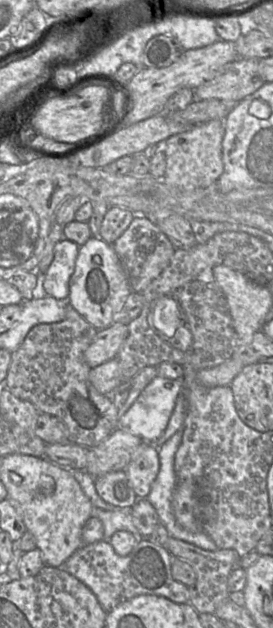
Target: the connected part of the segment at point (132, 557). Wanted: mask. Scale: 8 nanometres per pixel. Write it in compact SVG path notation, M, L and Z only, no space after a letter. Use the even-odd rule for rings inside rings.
M142 538L126 556L118 555L108 540L83 544L59 568L84 583L109 612L138 595L157 595L175 603L189 603L191 588L172 576L170 552L150 538Z

